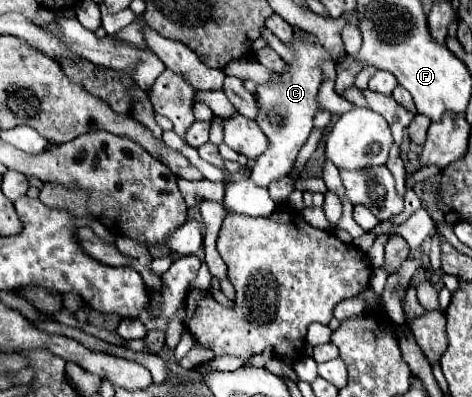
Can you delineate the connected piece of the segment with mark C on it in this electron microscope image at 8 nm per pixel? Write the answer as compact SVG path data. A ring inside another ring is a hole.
M294 31L288 47L294 51L294 59L286 63L288 69L284 73L272 73L272 85L258 85L254 93L260 107L254 121L258 121L258 127L268 137L266 151L256 159L250 171L250 179L256 185L270 185L270 181L276 181L278 177L290 173L298 151L302 149L314 127L314 115L320 109L316 101L320 83L324 79L320 63L330 61L330 55L312 33L306 33L304 37L304 31Z

